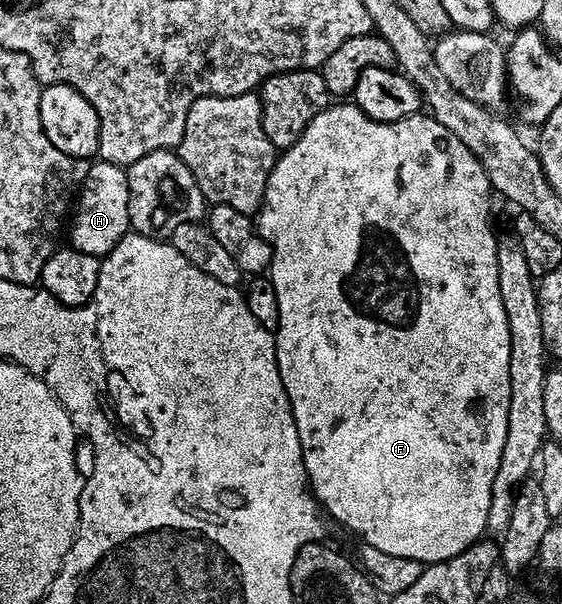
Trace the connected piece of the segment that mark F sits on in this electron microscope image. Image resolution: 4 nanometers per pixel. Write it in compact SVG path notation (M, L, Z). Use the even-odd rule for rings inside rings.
M335 102L335 103L332 103L332 104L331 104L331 105L330 105L330 107L328 107L328 109L327 109L327 111L325 111L325 112L322 112L322 113L321 113L321 114L317 114L317 118L313 118L313 122L309 122L309 126L305 126L305 130L304 130L304 131L303 131L303 133L302 133L302 134L301 134L301 138L297 138L297 142L293 142L293 146L289 146L289 147L288 147L288 148L284 148L284 149L282 149L282 152L281 152L281 155L280 155L280 156L279 156L279 157L278 157L278 159L276 159L276 161L275 161L275 165L274 165L274 166L273 166L273 170L272 170L272 171L271 171L271 173L270 173L270 174L269 174L269 182L268 182L268 183L267 183L267 185L266 185L266 186L265 186L265 194L264 194L264 195L263 195L263 205L261 205L261 206L260 206L260 208L259 208L259 210L258 210L258 213L257 213L257 227L258 227L258 229L259 229L259 233L260 233L260 234L262 234L262 236L264 236L264 238L265 238L265 239L266 239L266 240L267 240L267 241L268 241L268 242L269 242L269 243L270 243L270 244L271 244L271 266L270 266L270 269L269 269L269 275L270 275L270 277L271 277L271 281L272 281L272 282L273 282L273 286L274 286L274 287L275 287L275 289L276 289L276 290L277 290L277 310L278 310L278 311L279 311L279 326L278 326L278 328L276 328L276 329L275 329L275 331L274 331L274 333L273 333L273 335L274 335L274 338L275 338L275 357L276 357L276 358L277 358L277 370L278 370L278 371L279 371L279 373L280 373L280 374L281 374L281 382L282 382L282 383L283 383L283 389L284 389L284 390L285 390L285 394L286 394L286 395L287 395L287 403L288 403L288 405L289 405L289 407L290 407L290 409L291 409L291 413L292 413L292 414L293 414L293 418L294 418L294 419L295 419L295 425L296 425L296 426L297 426L297 434L298 434L298 435L299 435L299 441L300 441L300 442L301 442L301 446L302 446L302 447L303 447L303 461L304 461L304 462L305 462L305 470L306 470L306 471L307 471L307 482L308 482L308 485L309 485L309 488L310 488L310 491L311 491L311 492L312 492L312 493L313 493L313 495L314 495L314 497L315 497L315 499L316 499L316 501L318 501L318 503L319 503L319 504L320 504L320 505L321 505L321 508L322 508L322 504L323 504L323 508L324 508L324 510L325 510L325 511L327 511L327 512L328 512L328 514L329 514L329 515L331 515L331 516L332 516L332 518L333 518L333 519L335 519L335 520L337 520L337 521L338 521L338 522L339 522L339 523L341 523L341 524L344 524L344 526L345 526L345 527L347 527L347 528L348 528L348 530L349 530L349 531L351 531L351 532L356 532L356 534L357 534L357 535L359 535L359 536L360 536L360 537L359 537L359 538L358 538L358 539L359 539L359 540L360 540L360 541L362 541L362 543L365 543L365 544L368 544L368 545L369 545L369 546L377 546L377 550L385 550L385 554L397 554L397 558L413 558L413 559L414 559L414 560L420 560L420 561L421 561L421 563L422 563L422 564L423 564L423 565L424 565L424 566L426 566L426 565L429 565L429 564L435 564L435 563L437 563L437 561L439 561L439 560L448 560L448 559L449 559L449 558L453 558L453 557L454 557L454 556L456 556L456 555L457 555L457 554L461 554L461 553L462 553L462 552L463 552L463 551L465 551L465 550L466 550L466 549L467 549L467 548L468 548L468 546L470 546L470 544L474 544L474 543L476 543L476 541L478 541L478 540L479 540L479 539L480 539L480 537L482 537L482 536L479 536L479 535L481 535L481 534L482 534L482 535L484 535L484 533L486 533L486 532L487 532L487 505L488 505L488 503L489 503L489 497L490 497L490 495L491 495L491 491L492 491L492 490L493 490L493 478L497 478L497 466L501 466L501 450L502 450L502 449L503 449L503 439L504 439L504 438L505 438L505 434L506 434L506 433L507 433L507 427L508 427L508 426L509 426L509 322L508 322L508 321L507 321L507 319L506 319L506 318L505 318L505 306L504 306L504 305L503 305L503 303L501 303L501 290L500 290L500 289L499 289L499 288L496 288L496 287L495 287L495 274L496 274L496 270L495 270L495 245L496 245L496 243L497 243L497 236L496 236L496 233L494 233L494 234L493 234L493 233L491 233L491 232L487 232L487 192L488 192L488 193L489 193L489 185L488 185L488 182L487 182L487 171L485 171L485 169L484 169L484 168L481 168L481 167L480 167L480 166L479 166L479 162L478 162L478 160L476 160L476 159L474 159L474 158L473 158L473 157L472 157L472 155L471 155L471 153L470 153L470 152L468 152L468 151L466 151L466 150L465 150L465 149L464 149L464 147L463 147L463 145L462 145L462 144L460 144L460 143L458 143L458 142L457 142L457 141L456 141L456 139L455 139L455 137L453 137L453 136L449 136L449 135L447 135L447 131L446 131L446 130L444 130L444 129L443 129L443 128L440 128L440 127L439 127L439 123L437 123L437 121L436 121L436 120L434 120L434 117L433 117L433 116L431 116L431 115L429 115L429 114L419 114L419 115L416 115L416 116L415 116L415 117L414 117L414 118L408 118L408 119L405 119L405 120L398 120L398 121L397 121L397 122L389 122L389 123L388 123L388 124L386 124L386 123L385 123L385 122L377 122L377 121L376 121L376 120L374 120L374 119L373 119L373 118L369 118L369 117L368 117L368 116L367 116L367 115L365 115L365 113L364 113L364 112L363 112L363 111L362 111L362 110L361 110L361 109L359 109L359 107L357 107L357 105L355 105L355 103L354 103L354 102Z

